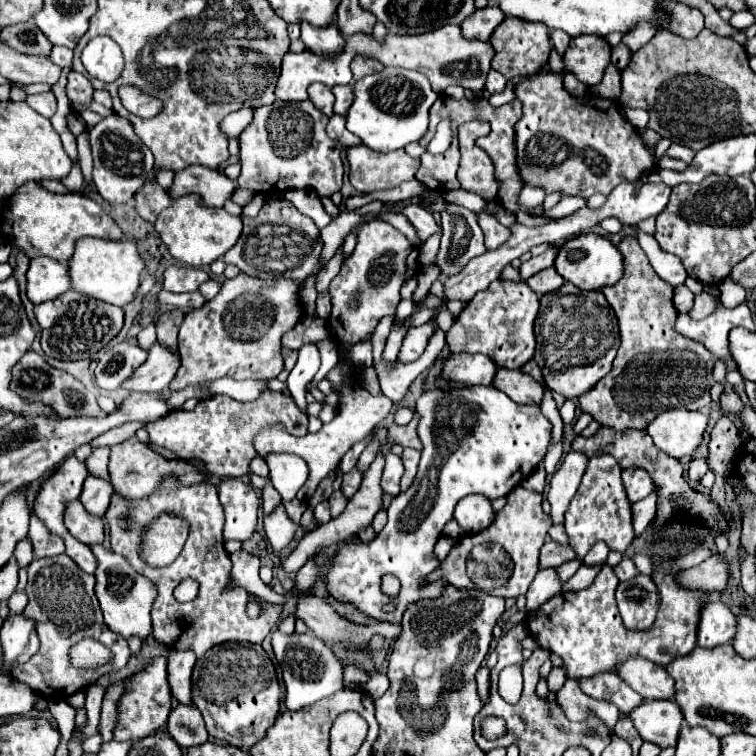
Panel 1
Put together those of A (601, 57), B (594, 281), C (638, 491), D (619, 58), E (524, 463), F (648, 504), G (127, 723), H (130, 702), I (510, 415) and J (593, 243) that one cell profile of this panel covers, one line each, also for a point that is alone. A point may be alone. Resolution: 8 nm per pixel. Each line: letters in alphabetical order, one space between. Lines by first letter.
A
B J
C
D
E I
F
G H

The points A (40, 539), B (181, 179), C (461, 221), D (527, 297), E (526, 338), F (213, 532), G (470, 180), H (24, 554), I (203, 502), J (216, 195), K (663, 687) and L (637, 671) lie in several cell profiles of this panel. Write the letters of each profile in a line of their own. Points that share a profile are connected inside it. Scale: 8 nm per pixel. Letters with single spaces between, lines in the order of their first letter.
A
B J
C
D E
F I
G
H
K L

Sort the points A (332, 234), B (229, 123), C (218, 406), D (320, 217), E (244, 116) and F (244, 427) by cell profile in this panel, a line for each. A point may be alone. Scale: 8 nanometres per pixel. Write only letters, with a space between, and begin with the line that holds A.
A
B E
C F
D

